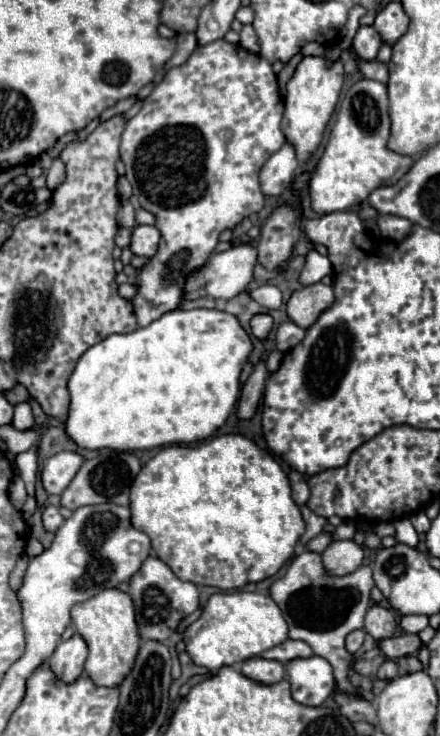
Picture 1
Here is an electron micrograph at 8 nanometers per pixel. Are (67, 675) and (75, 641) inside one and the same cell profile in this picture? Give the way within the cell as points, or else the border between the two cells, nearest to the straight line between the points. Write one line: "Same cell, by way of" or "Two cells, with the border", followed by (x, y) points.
Same cell, by way of (72, 658)

